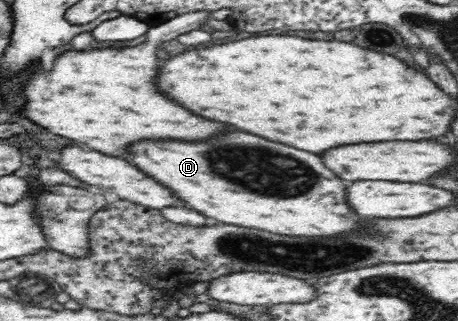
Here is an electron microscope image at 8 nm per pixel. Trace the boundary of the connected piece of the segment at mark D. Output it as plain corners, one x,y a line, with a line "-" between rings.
230,131
192,143
144,139
130,145
124,159
170,189
179,203
220,223
296,237
332,237
360,227
360,217
346,205
344,180
326,169
318,155
250,133

